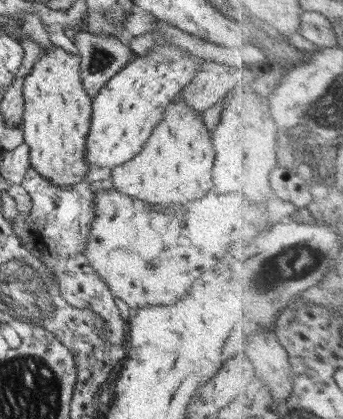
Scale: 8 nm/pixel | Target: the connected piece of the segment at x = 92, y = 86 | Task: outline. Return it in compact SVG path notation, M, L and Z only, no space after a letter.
M79 33L72 42L82 60L80 76L83 89L91 99L95 99L107 81L136 56L130 50L129 41L109 35Z

